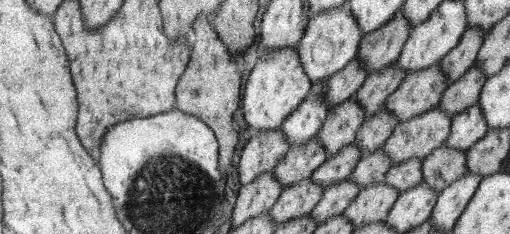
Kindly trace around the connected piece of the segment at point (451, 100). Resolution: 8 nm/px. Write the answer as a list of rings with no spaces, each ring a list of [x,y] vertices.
[[[472,65],[444,92],[440,109],[455,115],[478,102],[478,96],[487,76]]]

